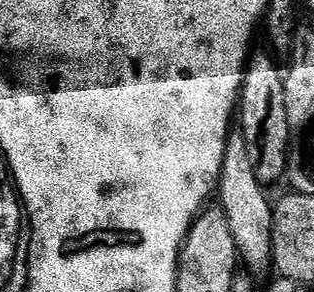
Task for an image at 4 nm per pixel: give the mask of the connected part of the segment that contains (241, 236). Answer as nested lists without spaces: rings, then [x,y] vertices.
[[[232,133],[227,139],[227,151],[217,187],[217,202],[225,212],[229,232],[233,232],[240,263],[244,267],[247,265],[252,270],[252,275],[263,274],[273,266],[273,202],[272,199],[267,199],[263,190],[266,190],[264,183],[260,182],[255,174],[254,164],[249,161],[249,152],[245,148],[242,133]]]

